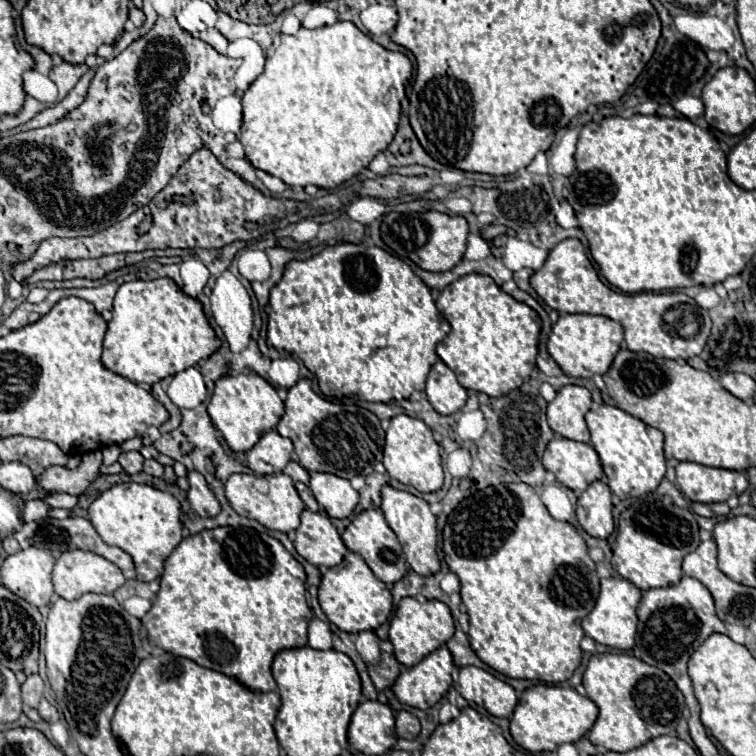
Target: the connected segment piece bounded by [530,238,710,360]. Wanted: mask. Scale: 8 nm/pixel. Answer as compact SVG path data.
M566 238L556 244L540 270L530 278L536 294L560 314L600 314L622 324L626 346L632 352L648 352L660 358L692 358L702 352L710 336L710 316L682 292L614 292L598 278L580 240Z

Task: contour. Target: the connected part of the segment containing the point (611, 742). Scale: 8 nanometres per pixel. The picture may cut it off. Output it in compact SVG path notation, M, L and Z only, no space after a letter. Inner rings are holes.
M596 654L582 680L588 698L598 706L600 714L594 722L588 738L594 746L628 752L648 740L664 734L674 734L678 720L684 710L684 696L670 680L670 676L646 662L634 658L632 654Z

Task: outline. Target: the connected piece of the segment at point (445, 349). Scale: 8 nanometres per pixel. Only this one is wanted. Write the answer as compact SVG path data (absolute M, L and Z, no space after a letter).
M468 274L452 282L440 292L436 306L452 326L436 352L466 390L500 398L530 378L542 328L540 316L530 306L514 300L490 276L480 274Z

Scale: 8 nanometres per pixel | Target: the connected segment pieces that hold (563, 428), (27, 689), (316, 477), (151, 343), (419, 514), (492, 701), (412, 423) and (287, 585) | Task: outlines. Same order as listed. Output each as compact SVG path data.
M564 386L556 398L548 404L548 424L562 438L576 442L590 442L590 432L586 426L586 412L590 410L590 392L582 386Z
M30 674L26 678L26 682L22 684L22 700L24 700L24 704L36 708L40 698L42 698L42 690L44 690L42 678L38 674Z
M312 472L308 486L330 518L344 520L354 512L358 504L358 492L352 488L352 484L334 474Z
M156 278L148 282L134 280L122 284L114 296L102 364L136 384L150 386L166 376L196 366L218 348L220 340L204 316L202 304L184 294L172 278Z
M384 486L384 490L382 490L382 512L386 516L388 526L398 536L410 568L416 574L420 574L420 576L436 574L440 570L438 528L436 528L436 516L430 512L428 502L424 502L422 498L418 498L414 494L408 494L408 492Z
M476 666L460 668L456 686L458 686L458 692L468 702L474 702L476 706L484 708L488 714L498 718L512 716L518 704L516 690L510 684L498 680L490 672Z
M406 414L394 416L390 420L390 428L386 430L386 444L384 444L384 458L382 464L386 466L388 474L402 482L404 486L412 486L418 492L436 492L442 488L444 470L440 458L440 446L432 436L432 430L418 418L410 418Z
M220 526L220 528L212 528L212 530L202 530L200 534L188 536L184 538L174 552L168 556L166 566L164 566L164 574L162 574L162 582L160 582L160 590L154 598L154 604L150 608L150 612L142 618L144 628L148 630L148 638L152 644L160 646L162 650L174 654L174 656L184 656L194 660L196 664L222 672L230 678L236 678L240 684L244 684L250 690L256 692L274 692L274 678L272 678L272 662L274 656L282 650L290 650L290 648L302 648L308 644L308 622L312 620L312 610L306 602L306 572L302 568L302 564L272 536L268 536L266 532L260 534L252 528L228 528L228 526Z

